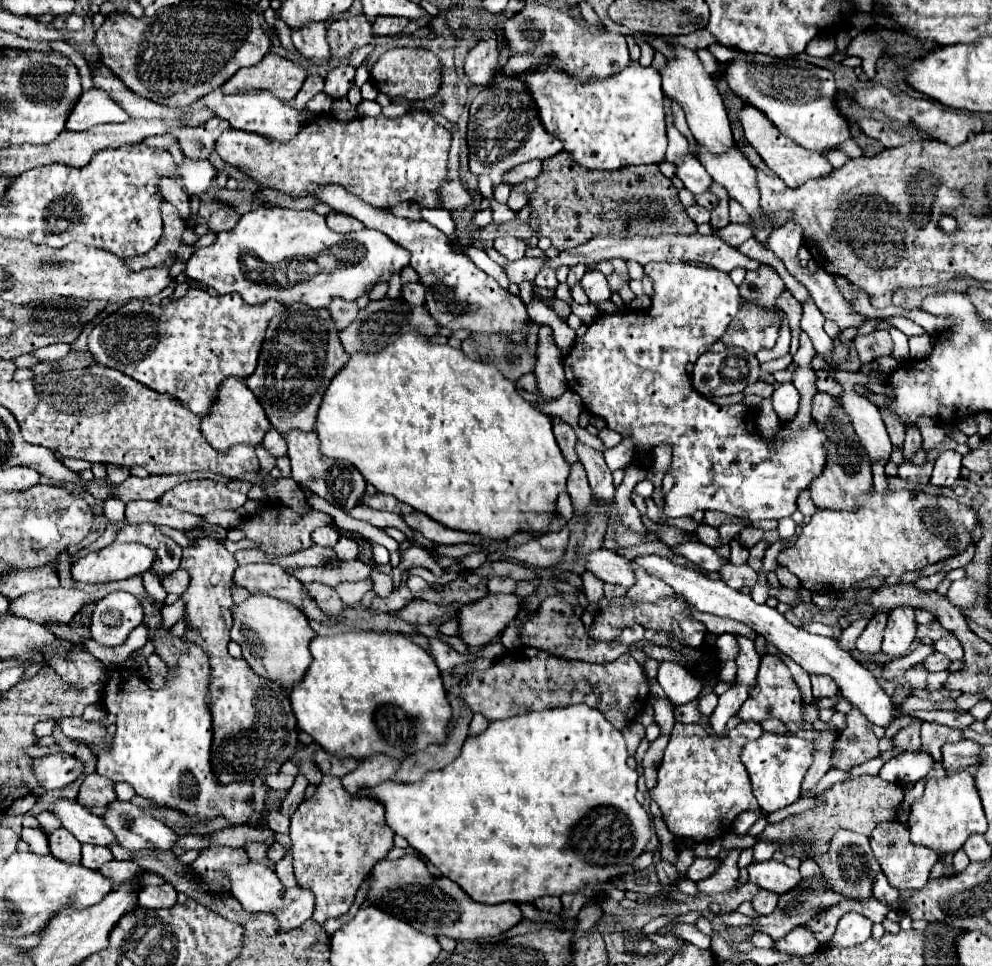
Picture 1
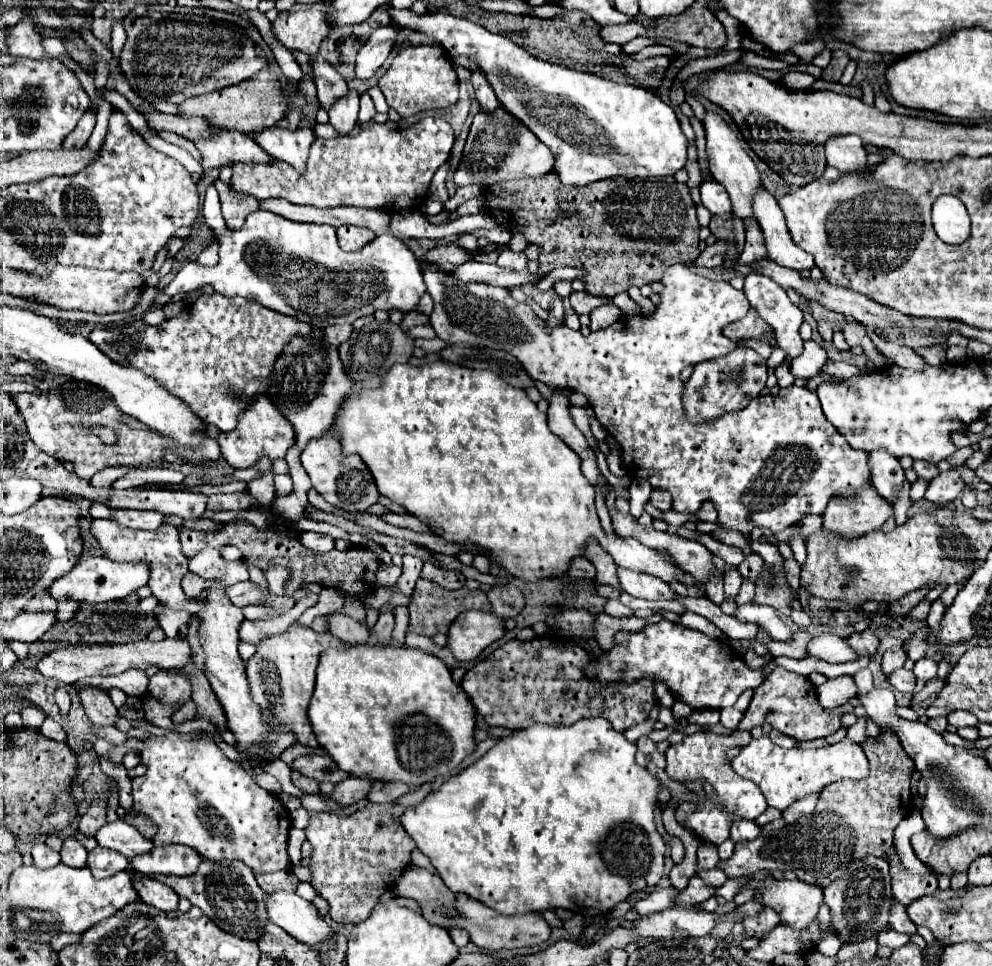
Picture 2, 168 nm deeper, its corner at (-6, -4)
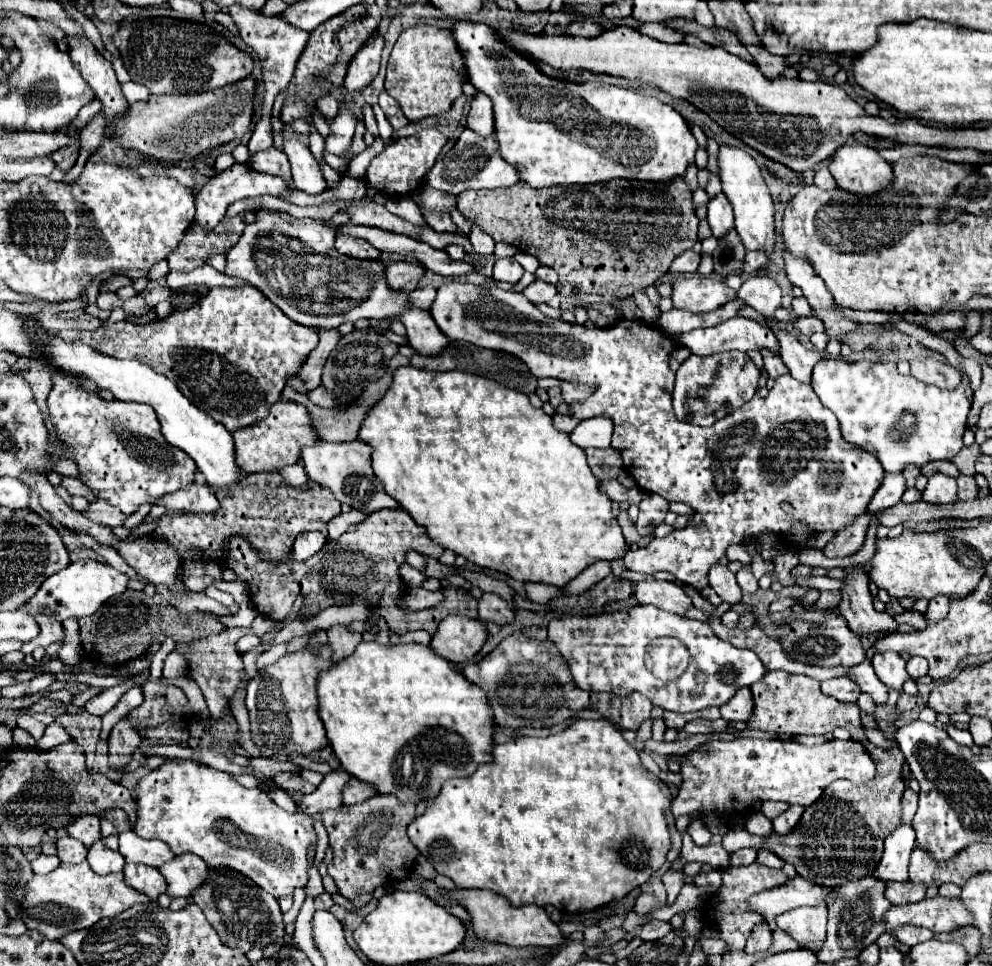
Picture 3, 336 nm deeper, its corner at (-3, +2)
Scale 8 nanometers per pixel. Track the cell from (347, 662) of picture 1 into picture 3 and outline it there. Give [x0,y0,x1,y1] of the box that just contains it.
[317,642,493,802]

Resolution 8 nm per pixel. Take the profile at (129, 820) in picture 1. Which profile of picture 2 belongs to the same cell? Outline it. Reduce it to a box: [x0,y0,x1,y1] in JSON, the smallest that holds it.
[130,846,202,876]

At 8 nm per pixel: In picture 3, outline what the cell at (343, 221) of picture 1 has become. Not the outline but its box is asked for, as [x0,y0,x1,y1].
[335,234,381,258]

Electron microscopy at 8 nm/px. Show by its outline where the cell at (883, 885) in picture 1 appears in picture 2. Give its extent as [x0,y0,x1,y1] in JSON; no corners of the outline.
[890,900,916,934]

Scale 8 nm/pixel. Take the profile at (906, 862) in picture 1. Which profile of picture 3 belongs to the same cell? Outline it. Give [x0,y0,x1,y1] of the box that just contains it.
[885,882,925,904]

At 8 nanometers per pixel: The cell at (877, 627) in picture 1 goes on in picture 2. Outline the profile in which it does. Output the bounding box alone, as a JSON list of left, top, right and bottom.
[846,630,878,658]

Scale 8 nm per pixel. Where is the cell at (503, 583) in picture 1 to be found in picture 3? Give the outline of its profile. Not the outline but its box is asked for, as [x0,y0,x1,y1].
[479,592,513,624]

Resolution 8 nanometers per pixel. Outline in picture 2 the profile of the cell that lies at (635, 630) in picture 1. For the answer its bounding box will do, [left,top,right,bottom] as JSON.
[586,544,618,586]

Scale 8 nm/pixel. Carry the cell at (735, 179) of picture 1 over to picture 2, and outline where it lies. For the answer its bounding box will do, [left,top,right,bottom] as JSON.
[754,188,814,272]

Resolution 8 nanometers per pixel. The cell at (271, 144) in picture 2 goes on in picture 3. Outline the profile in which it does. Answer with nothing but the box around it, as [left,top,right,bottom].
[283,136,327,194]

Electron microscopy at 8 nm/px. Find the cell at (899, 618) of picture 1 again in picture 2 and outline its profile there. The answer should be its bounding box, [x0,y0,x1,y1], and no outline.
[882,646,906,676]

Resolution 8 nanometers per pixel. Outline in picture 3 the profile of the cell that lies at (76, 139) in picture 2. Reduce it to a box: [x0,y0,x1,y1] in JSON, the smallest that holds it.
[51,138,79,172]

